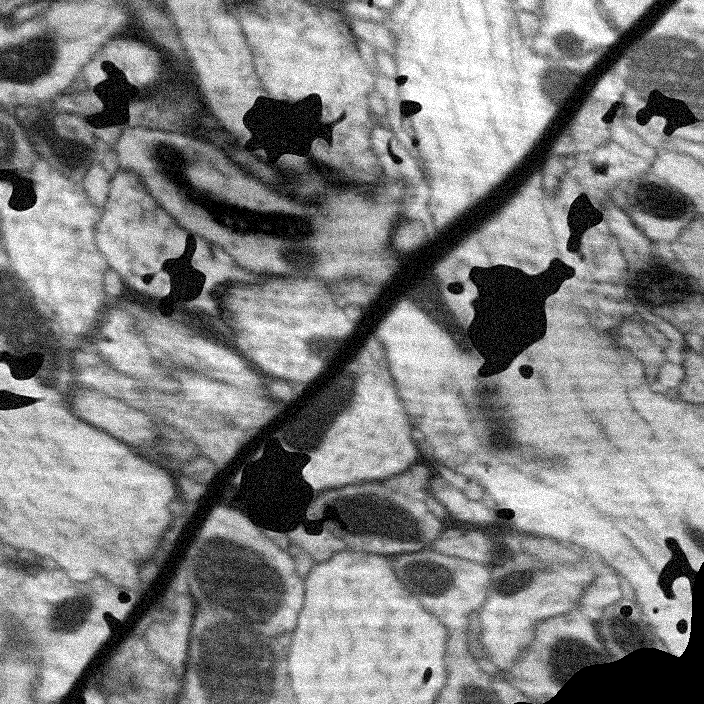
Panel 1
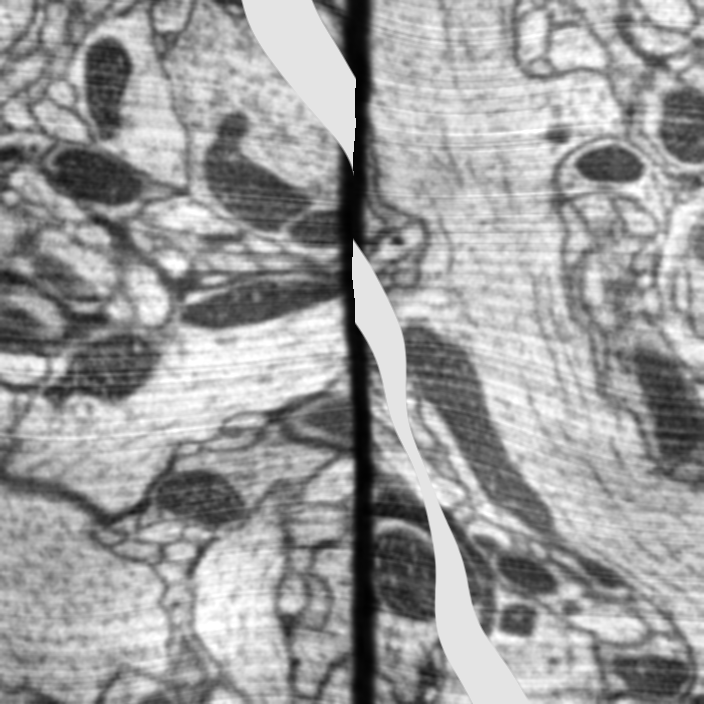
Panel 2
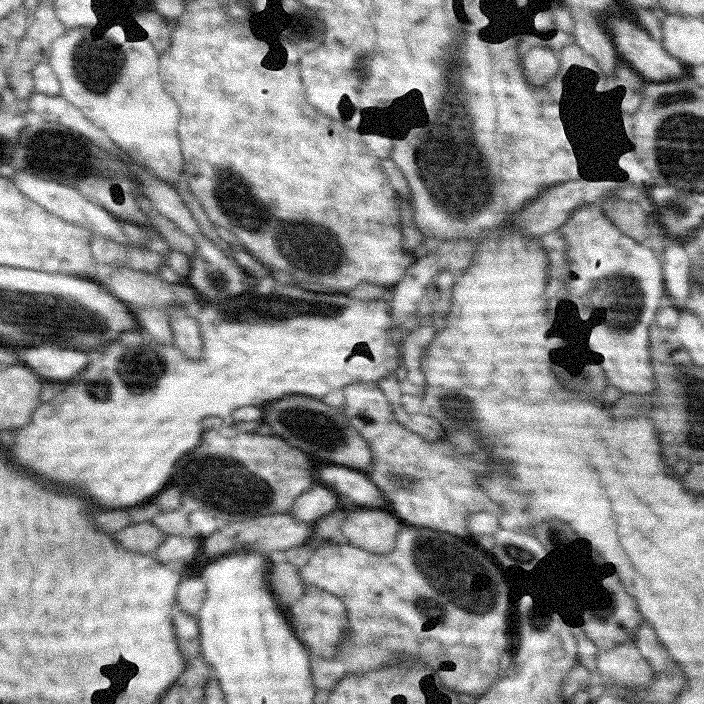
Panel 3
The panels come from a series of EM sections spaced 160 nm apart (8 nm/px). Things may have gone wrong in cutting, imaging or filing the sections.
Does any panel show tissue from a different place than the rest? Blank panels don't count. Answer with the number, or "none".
none

